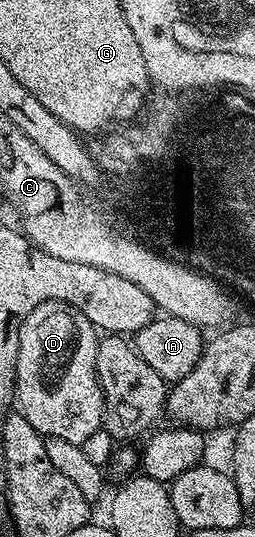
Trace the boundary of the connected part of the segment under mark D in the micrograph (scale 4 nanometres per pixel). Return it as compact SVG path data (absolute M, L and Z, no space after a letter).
M65 301L39 303L21 325L17 356L16 404L42 437L67 439L81 445L102 432L105 419L103 391L95 371L98 330Z

